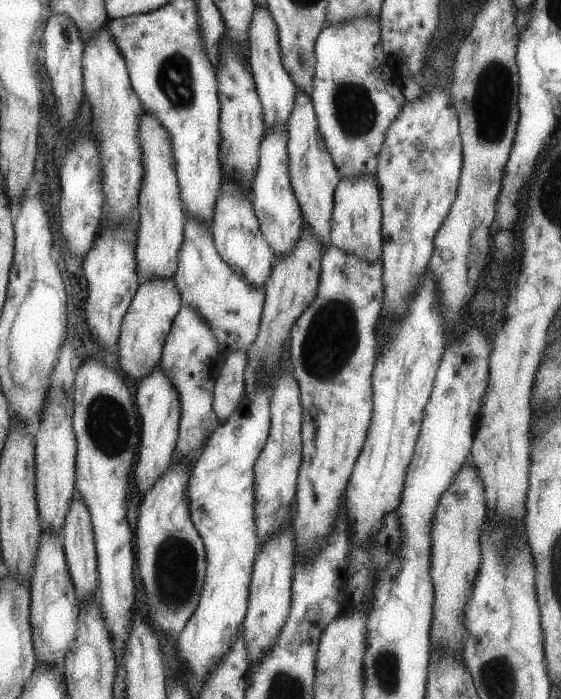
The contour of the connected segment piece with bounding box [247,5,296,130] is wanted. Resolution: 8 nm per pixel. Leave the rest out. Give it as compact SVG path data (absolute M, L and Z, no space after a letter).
M256 5L251 15L248 28L248 68L255 90L262 106L262 117L267 129L280 127L286 130L286 124L292 111L296 93L294 84L281 64L278 45L277 27L271 18L268 8Z

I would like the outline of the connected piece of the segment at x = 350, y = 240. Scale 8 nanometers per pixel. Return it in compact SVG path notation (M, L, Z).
M372 174L341 178L333 193L333 210L330 218L330 244L369 263L382 257L380 192Z

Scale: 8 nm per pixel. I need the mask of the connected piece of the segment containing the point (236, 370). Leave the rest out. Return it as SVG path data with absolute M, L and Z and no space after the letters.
M226 351L226 359L219 361L212 409L220 423L225 422L238 409L244 397L243 368L246 362L245 351Z

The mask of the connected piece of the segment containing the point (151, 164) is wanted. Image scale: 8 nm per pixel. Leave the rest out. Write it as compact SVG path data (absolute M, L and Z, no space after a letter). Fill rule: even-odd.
M143 113L138 119L138 143L140 157L143 165L143 178L138 192L138 227L134 244L134 259L138 282L145 279L171 279L176 271L178 250L183 240L183 227L185 214L179 198L179 189L174 169L174 158L168 132L161 123L148 113Z

